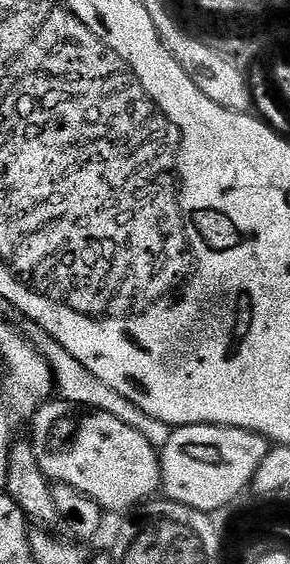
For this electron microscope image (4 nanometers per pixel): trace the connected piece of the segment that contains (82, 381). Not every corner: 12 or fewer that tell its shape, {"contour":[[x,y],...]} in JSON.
{"contour":[[39,326],[26,337],[46,357],[65,401],[108,412],[156,448],[171,426],[92,376]]}

